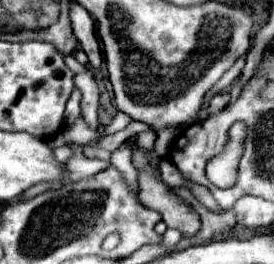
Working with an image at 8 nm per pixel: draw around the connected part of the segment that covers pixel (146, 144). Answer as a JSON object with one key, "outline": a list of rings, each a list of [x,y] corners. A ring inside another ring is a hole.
{"outline":[[[148,130],[142,132],[142,134],[138,134],[136,146],[142,148],[142,150],[146,150],[146,152],[152,152],[154,150],[154,140],[156,140],[156,134],[152,130]]]}

